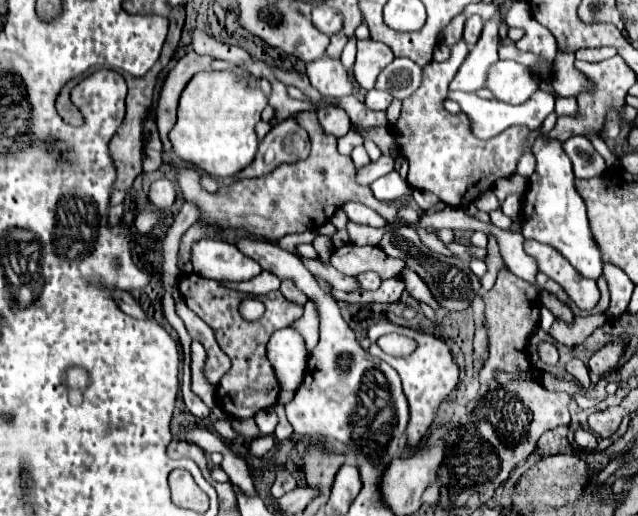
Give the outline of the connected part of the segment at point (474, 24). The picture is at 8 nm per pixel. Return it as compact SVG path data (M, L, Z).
M471 16L467 22L465 22L465 34L463 34L463 40L467 42L469 48L473 48L481 36L481 30L483 30L483 20L479 16Z

